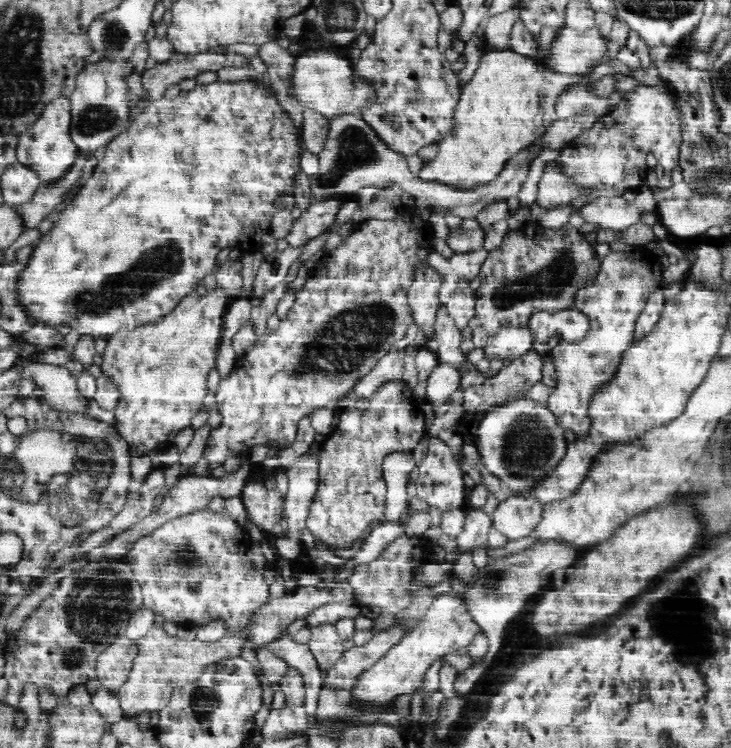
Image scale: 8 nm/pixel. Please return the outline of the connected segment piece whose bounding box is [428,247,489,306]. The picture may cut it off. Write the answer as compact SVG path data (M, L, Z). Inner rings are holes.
M433 250L428 266L436 268L444 276L444 284L440 288L438 299L444 306L448 304L460 278L471 281L478 276L482 263L487 259L489 250L469 250L445 255Z

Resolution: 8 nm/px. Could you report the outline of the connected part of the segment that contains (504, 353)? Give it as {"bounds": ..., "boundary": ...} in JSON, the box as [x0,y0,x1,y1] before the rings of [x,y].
{"bounds":[485,326,535,358],"boundary":[[[528,326],[504,327],[499,334],[489,338],[485,347],[485,356],[498,358],[516,358],[534,348],[535,336]]]}

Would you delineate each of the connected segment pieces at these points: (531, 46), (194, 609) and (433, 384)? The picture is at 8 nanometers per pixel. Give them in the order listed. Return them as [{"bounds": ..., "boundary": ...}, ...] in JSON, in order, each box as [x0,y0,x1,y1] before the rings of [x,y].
[{"bounds":[509,20,636,94],"boundary":[[[518,20],[516,26],[514,26],[509,49],[531,57],[554,74],[586,75],[594,72],[598,66],[606,66],[606,68],[610,68],[608,78],[612,81],[613,91],[616,94],[628,92],[632,87],[636,86],[636,80],[626,76],[622,70],[612,68],[614,60],[617,59],[617,56],[610,52],[610,42],[612,40],[606,36],[606,32],[602,32],[602,28],[598,24],[594,22],[585,29],[576,29],[576,27],[568,25],[564,20],[564,23],[554,29],[555,34],[552,42],[542,50],[542,42],[540,42],[539,36],[536,37],[534,33],[526,32]]]},{"bounds":[120,509,274,710],"boundary":[[[208,509],[164,521],[153,532],[136,538],[132,548],[120,560],[132,568],[144,600],[142,606],[179,625],[199,626],[219,620],[224,625],[225,634],[237,636],[241,642],[239,658],[255,668],[262,704],[270,710],[274,690],[261,669],[260,648],[252,628],[254,616],[270,602],[272,592],[266,576],[247,554],[249,550],[247,535],[228,512]]]},{"bounds":[424,363,459,417],"boundary":[[[439,363],[424,380],[426,399],[433,404],[435,417],[442,417],[451,409],[450,396],[459,389],[459,376],[448,364]]]}]

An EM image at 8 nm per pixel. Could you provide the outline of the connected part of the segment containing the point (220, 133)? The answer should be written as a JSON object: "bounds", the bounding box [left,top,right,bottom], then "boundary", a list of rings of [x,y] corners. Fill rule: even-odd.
{"bounds":[20,79,306,338],"boundary":[[[217,79],[214,82],[209,82],[208,84],[198,84],[188,91],[180,91],[180,94],[174,98],[161,97],[159,100],[150,102],[148,106],[145,107],[145,111],[142,114],[138,114],[137,118],[129,122],[127,129],[116,133],[113,138],[106,144],[106,151],[104,153],[104,158],[100,162],[93,162],[92,168],[88,174],[88,178],[85,183],[81,186],[81,189],[77,192],[76,204],[74,206],[66,206],[66,208],[60,211],[54,219],[55,224],[50,228],[50,230],[42,236],[41,242],[37,243],[36,248],[34,248],[32,258],[28,262],[28,266],[22,272],[22,278],[20,278],[20,293],[22,293],[22,299],[24,303],[28,305],[28,309],[31,310],[33,316],[39,318],[40,324],[50,324],[54,326],[55,324],[69,324],[70,328],[77,329],[80,334],[92,334],[97,337],[108,338],[119,332],[132,331],[140,326],[148,326],[148,324],[156,324],[158,321],[162,321],[166,316],[169,316],[176,308],[182,303],[184,298],[194,294],[194,292],[203,291],[204,289],[204,278],[210,276],[210,274],[216,274],[218,265],[218,254],[226,248],[238,248],[245,254],[248,253],[261,253],[262,238],[268,236],[272,230],[272,220],[274,214],[280,210],[276,206],[276,202],[284,196],[293,196],[294,192],[298,191],[299,177],[303,174],[302,168],[300,168],[300,160],[302,160],[302,154],[306,152],[306,147],[304,147],[304,137],[302,132],[302,123],[296,123],[295,119],[289,114],[289,111],[282,106],[279,102],[278,96],[276,94],[276,89],[270,84],[267,79],[264,82],[259,82],[259,80],[234,80],[232,82],[222,81]]]}

